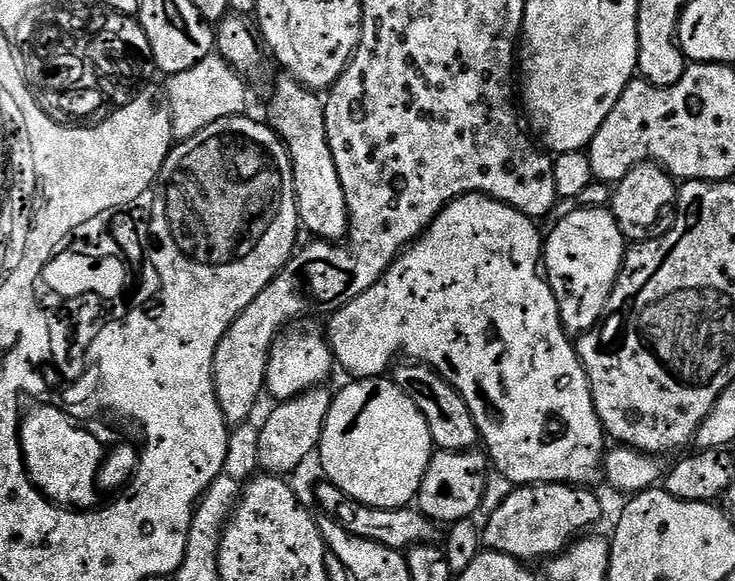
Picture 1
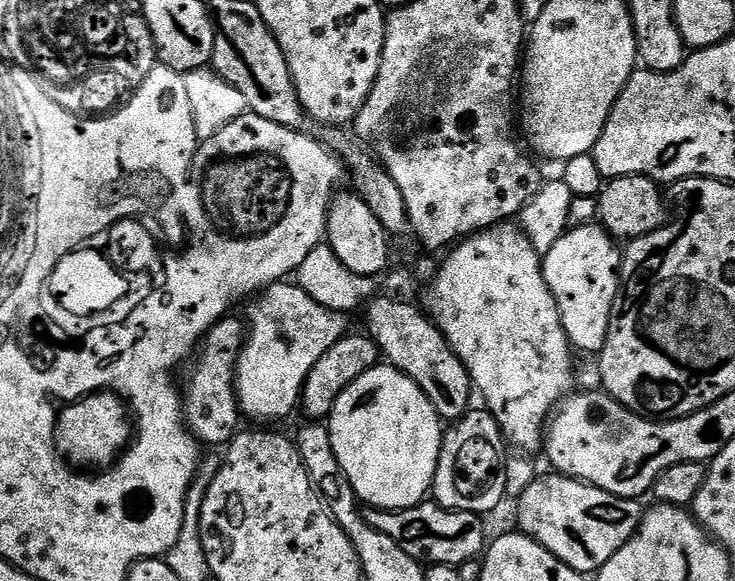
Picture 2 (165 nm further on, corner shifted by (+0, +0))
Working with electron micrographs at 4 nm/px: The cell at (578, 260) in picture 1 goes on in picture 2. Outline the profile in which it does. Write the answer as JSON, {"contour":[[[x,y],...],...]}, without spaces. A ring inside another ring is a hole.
{"contour":[[[599,223],[568,228],[542,256],[544,281],[558,306],[568,343],[577,353],[599,354],[606,342],[612,303],[620,285],[621,249]]]}

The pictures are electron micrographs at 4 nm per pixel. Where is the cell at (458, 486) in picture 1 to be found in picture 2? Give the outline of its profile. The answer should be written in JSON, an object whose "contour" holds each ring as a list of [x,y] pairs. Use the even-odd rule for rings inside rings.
{"contour":[[[469,410],[443,433],[440,457],[432,479],[431,495],[441,508],[452,512],[489,514],[505,498],[506,474],[504,448],[506,441],[500,435],[498,422],[487,410]]]}

